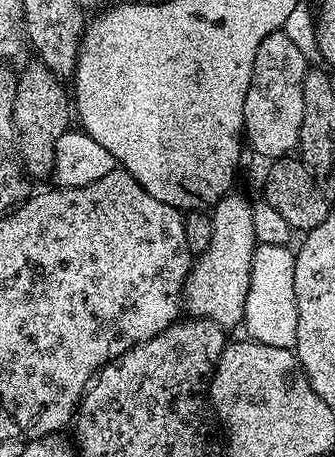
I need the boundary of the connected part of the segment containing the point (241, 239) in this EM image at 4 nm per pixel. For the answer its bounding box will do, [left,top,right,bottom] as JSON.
[182,193,257,329]

